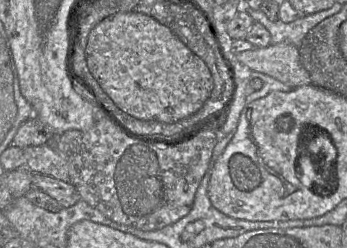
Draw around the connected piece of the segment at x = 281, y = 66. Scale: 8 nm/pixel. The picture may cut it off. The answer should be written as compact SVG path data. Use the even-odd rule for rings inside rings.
M270 44L265 48L253 48L235 55L238 62L244 64L252 71L273 77L291 88L298 88L311 84L310 76L300 62L299 48L292 44Z

